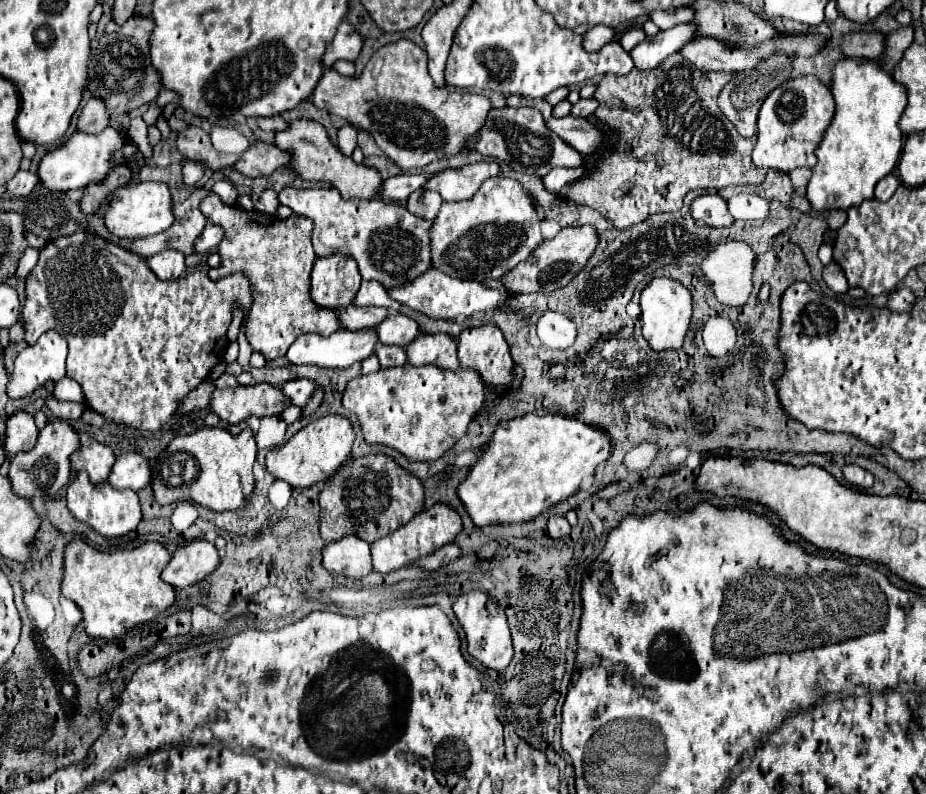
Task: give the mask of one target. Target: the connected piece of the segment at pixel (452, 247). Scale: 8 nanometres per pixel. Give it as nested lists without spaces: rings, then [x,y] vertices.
[[[501,175],[487,179],[473,199],[445,201],[431,223],[429,237],[433,267],[463,279],[499,279],[543,241],[541,217],[529,193],[519,181]]]

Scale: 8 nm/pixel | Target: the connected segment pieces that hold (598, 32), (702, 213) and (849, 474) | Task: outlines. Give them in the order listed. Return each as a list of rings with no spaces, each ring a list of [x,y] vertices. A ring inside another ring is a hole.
[[[597,25],[597,27],[593,27],[591,31],[587,31],[585,41],[583,41],[583,47],[585,47],[587,51],[599,51],[599,49],[601,49],[603,45],[607,45],[611,39],[613,39],[613,29],[603,27],[603,25]]]
[[[715,193],[697,197],[691,209],[693,209],[691,215],[695,217],[695,221],[707,223],[709,227],[731,227],[735,221],[727,211],[727,201]]]
[[[845,465],[845,467],[843,467],[843,473],[845,473],[845,481],[847,481],[847,483],[871,485],[871,483],[875,481],[873,475],[871,475],[867,469],[859,467],[859,465]]]

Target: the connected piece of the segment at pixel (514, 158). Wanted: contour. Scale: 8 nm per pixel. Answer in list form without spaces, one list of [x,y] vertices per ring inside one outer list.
[[[493,107],[483,127],[471,139],[467,139],[467,147],[487,157],[497,157],[513,171],[537,177],[547,175],[553,167],[579,167],[583,163],[581,155],[573,147],[569,147],[569,143],[565,143],[559,135],[547,131],[543,123],[545,121],[541,113],[531,107]]]

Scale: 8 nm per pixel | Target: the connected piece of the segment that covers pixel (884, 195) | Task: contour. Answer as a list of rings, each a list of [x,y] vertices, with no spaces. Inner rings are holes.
[[[889,173],[887,177],[883,177],[883,179],[877,183],[877,187],[875,187],[875,199],[879,199],[879,201],[891,199],[891,195],[895,193],[897,187],[899,187],[897,175],[895,175],[895,173]]]

